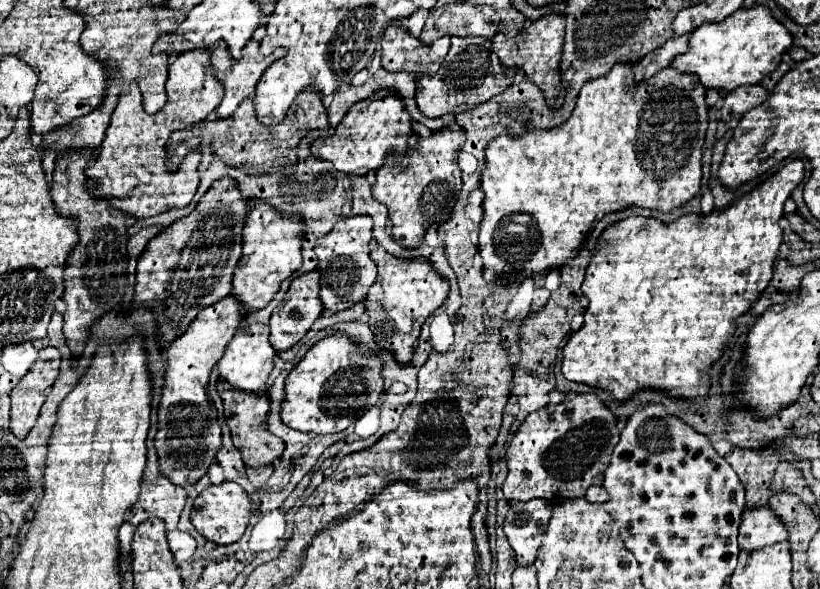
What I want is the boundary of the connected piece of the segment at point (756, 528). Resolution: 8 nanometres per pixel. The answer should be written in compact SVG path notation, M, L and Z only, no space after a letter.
M756 507L756 509L744 511L740 533L738 533L740 549L756 551L756 549L776 545L786 539L788 539L788 533L784 525L768 507Z

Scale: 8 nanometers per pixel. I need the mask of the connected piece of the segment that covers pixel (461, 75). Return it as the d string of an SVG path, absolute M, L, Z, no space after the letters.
M452 37L452 45L440 73L432 77L420 77L416 81L416 103L426 117L440 117L444 113L460 113L474 109L476 105L492 99L512 85L516 69L504 69L500 59L490 49L490 39L484 37Z

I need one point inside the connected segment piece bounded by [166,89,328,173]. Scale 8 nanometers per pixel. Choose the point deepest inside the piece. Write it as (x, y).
(240, 140)

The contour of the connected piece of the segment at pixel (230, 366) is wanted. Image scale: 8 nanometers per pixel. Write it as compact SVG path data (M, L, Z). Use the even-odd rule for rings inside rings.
M252 323L236 331L232 341L226 345L222 359L218 361L218 371L230 385L252 393L260 391L266 385L266 379L274 367L274 357L276 357L276 351L272 349L268 335L270 335L268 325L262 325L262 323Z

